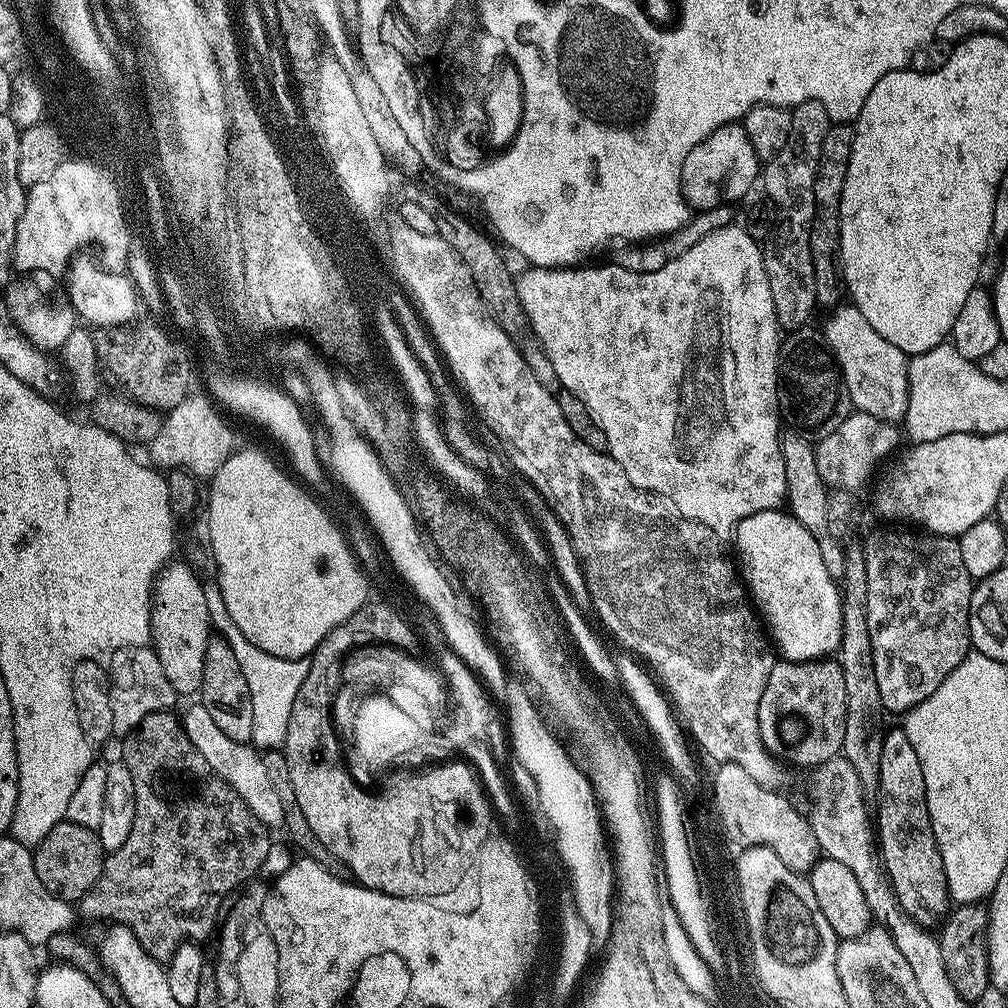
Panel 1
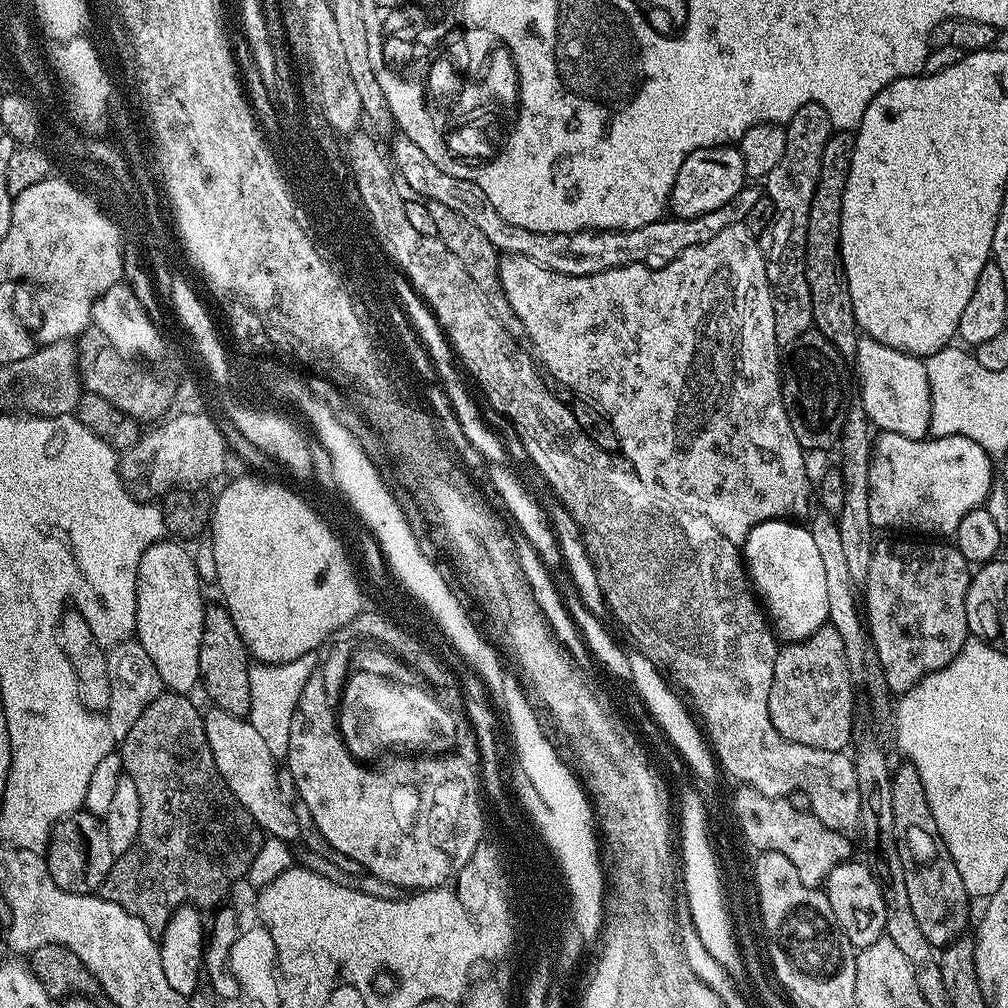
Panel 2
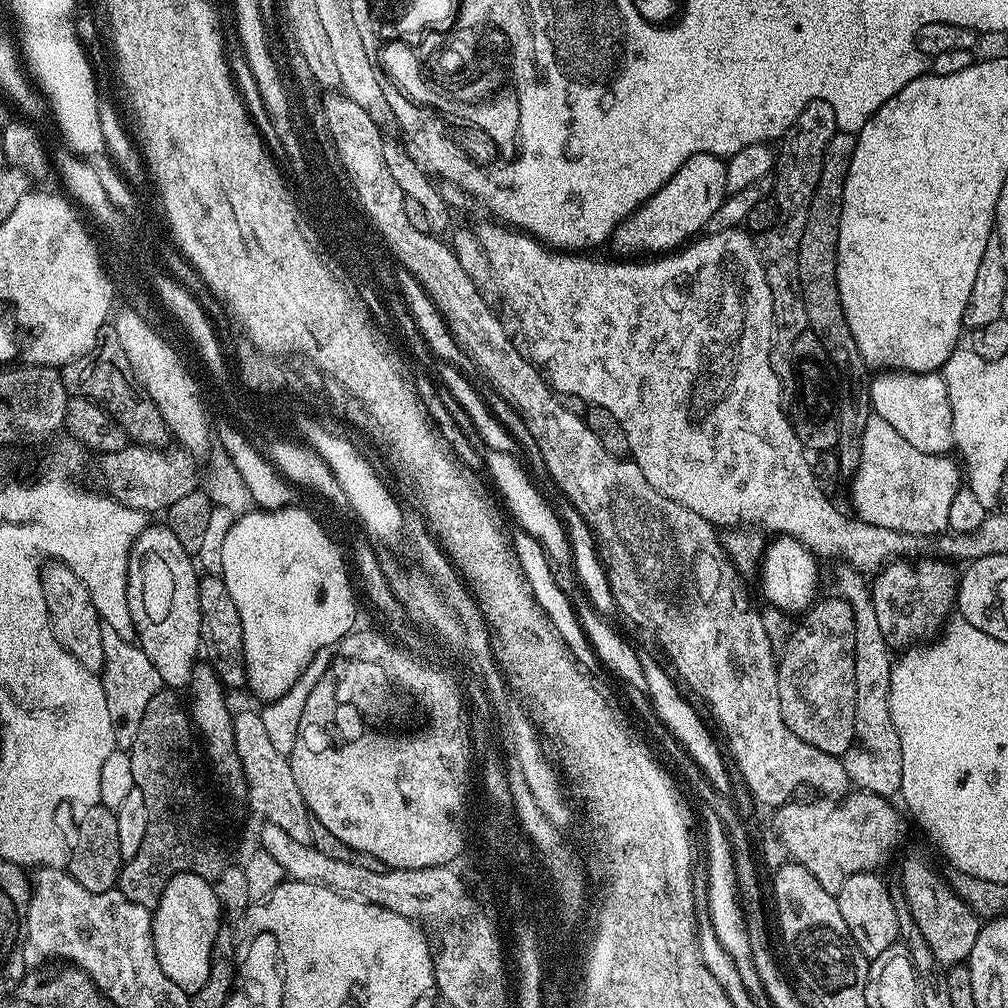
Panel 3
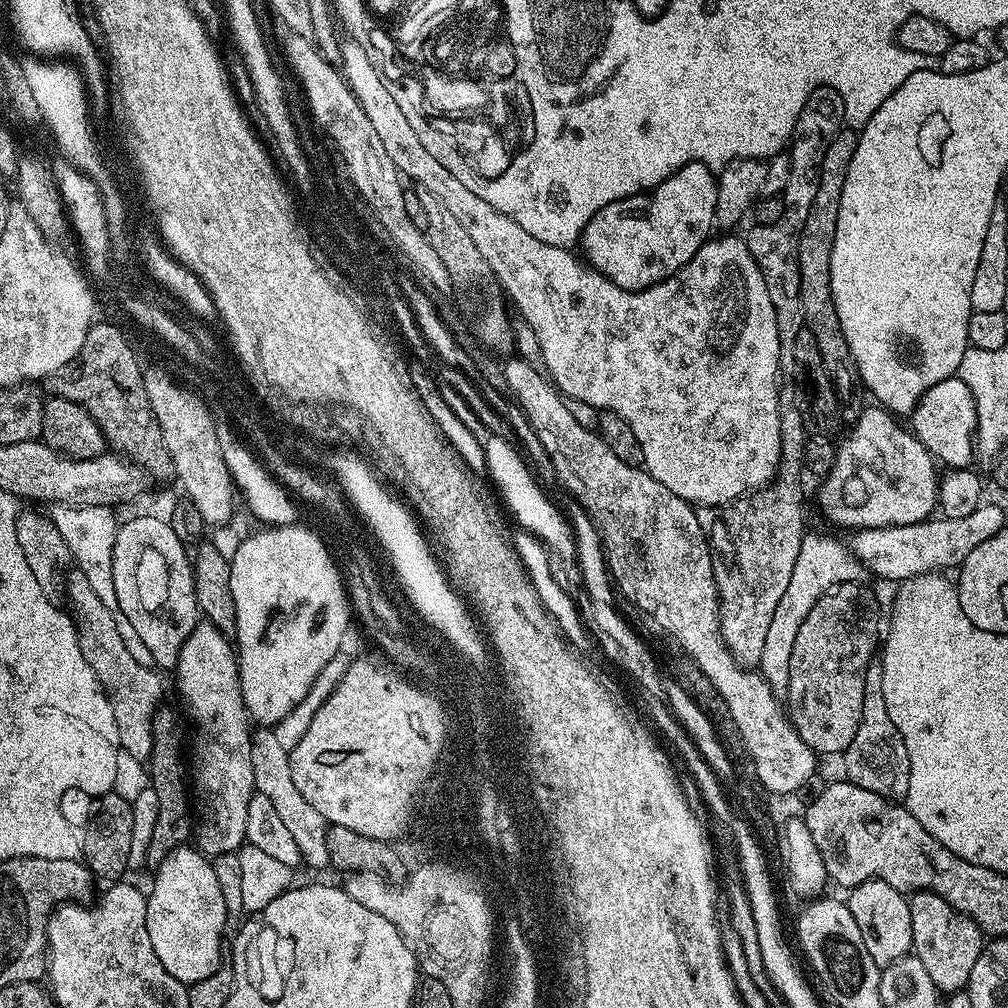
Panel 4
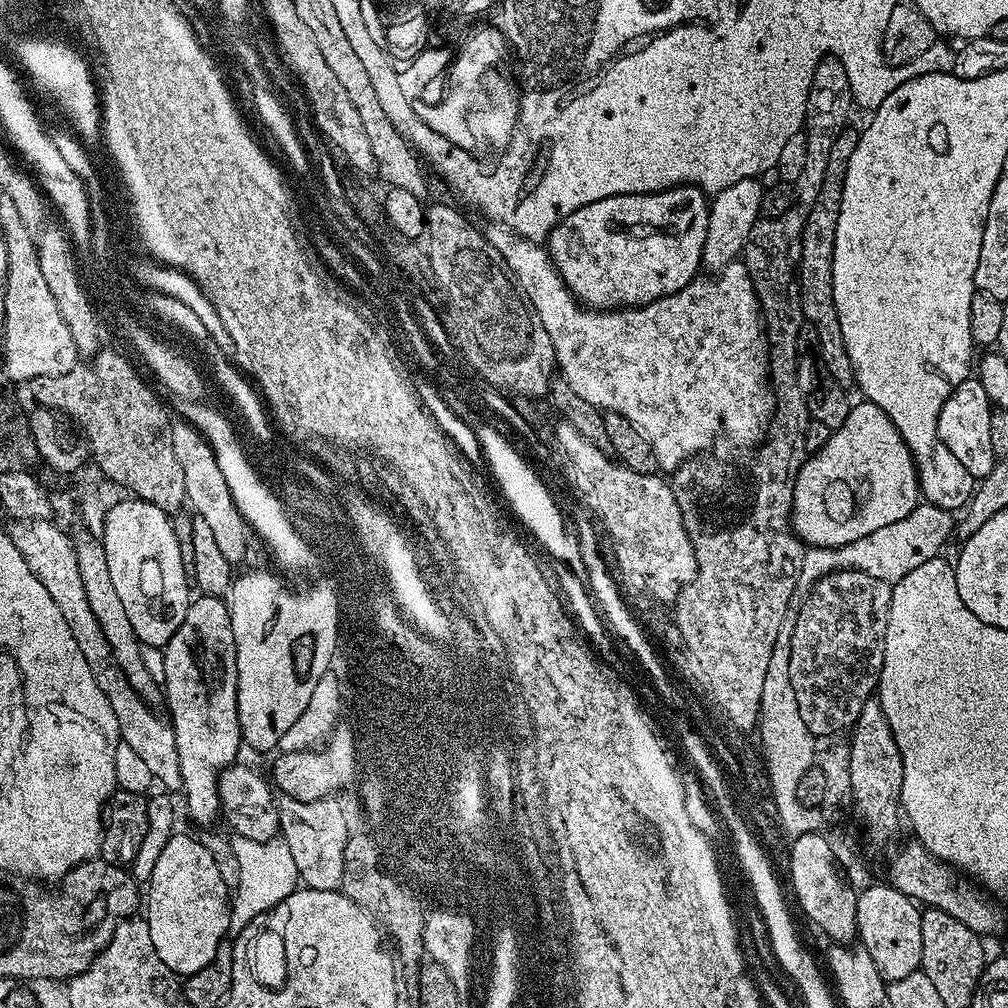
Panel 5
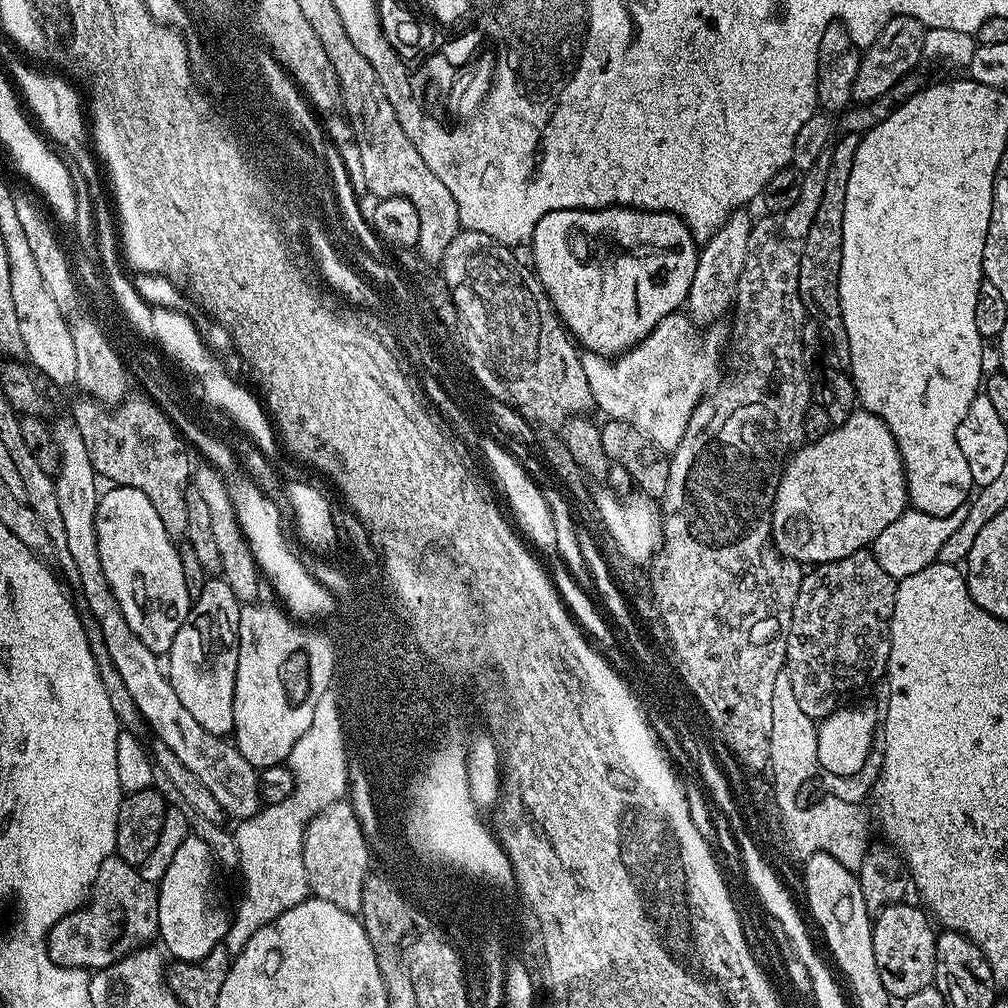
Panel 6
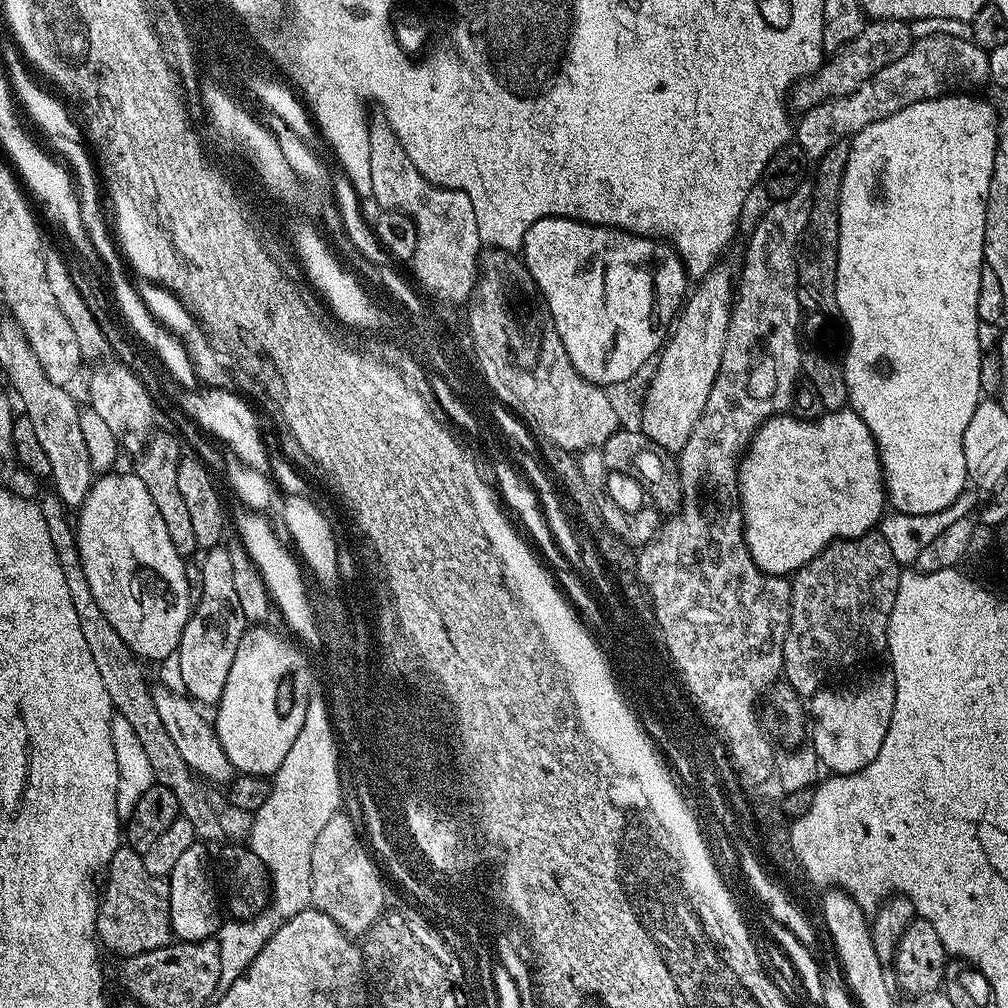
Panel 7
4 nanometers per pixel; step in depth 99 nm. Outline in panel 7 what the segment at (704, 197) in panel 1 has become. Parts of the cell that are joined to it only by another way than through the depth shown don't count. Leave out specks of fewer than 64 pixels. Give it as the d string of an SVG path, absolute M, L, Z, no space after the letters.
M565 216L534 222L524 235L522 259L548 304L558 338L562 338L562 346L566 346L574 370L590 383L601 386L626 383L648 359L651 361L663 349L690 288L684 263L671 244L624 232L621 228L587 224Z

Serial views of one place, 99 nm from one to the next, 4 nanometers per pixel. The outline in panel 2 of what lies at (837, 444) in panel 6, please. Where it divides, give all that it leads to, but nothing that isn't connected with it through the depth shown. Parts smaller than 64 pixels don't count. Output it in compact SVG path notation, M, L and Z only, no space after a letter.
M885 431L879 435L872 445L870 462L870 522L873 529L905 528L908 534L948 538L958 530L958 522L962 522L970 510L981 507L993 491L993 457L970 438L932 436L915 440Z

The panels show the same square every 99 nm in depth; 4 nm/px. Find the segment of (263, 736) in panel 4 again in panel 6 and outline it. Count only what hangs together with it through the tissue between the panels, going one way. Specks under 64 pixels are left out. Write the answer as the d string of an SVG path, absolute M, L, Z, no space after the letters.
M347 799L326 806L304 830L304 865L311 895L334 902L342 910L359 913L363 880L368 876L368 852L363 828Z

